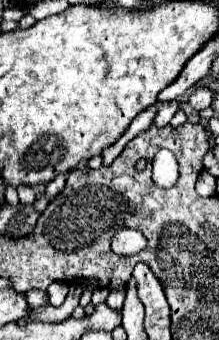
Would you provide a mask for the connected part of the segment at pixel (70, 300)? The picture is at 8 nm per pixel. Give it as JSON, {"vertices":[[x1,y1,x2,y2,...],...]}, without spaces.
{"vertices":[[70,285,70,295,62,303,62,307,52,307,52,305,42,307,40,311,32,311,32,315,28,319,22,319,20,323,28,323,32,319,40,319,40,321,46,321,46,323,60,323,60,319,68,319,72,315,74,307,78,305,80,293,82,293,80,285]]}

